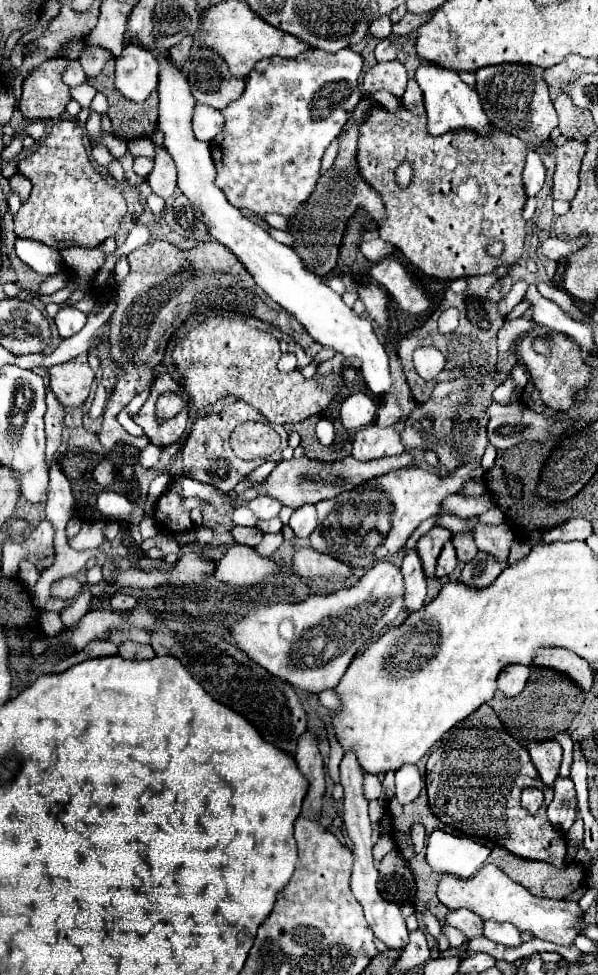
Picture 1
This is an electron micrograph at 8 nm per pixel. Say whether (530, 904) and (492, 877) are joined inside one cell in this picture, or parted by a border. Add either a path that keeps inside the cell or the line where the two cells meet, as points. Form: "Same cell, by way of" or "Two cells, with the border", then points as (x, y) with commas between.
Same cell, by way of (510, 900)

